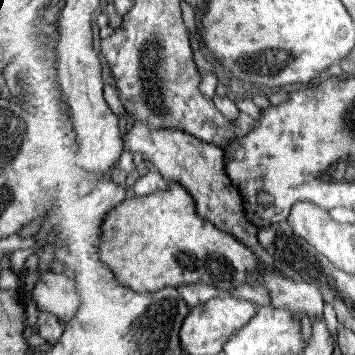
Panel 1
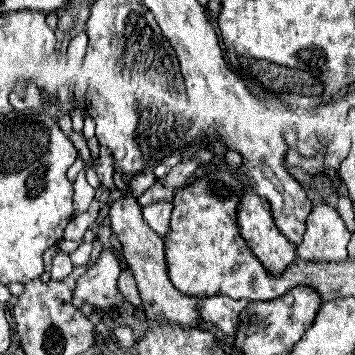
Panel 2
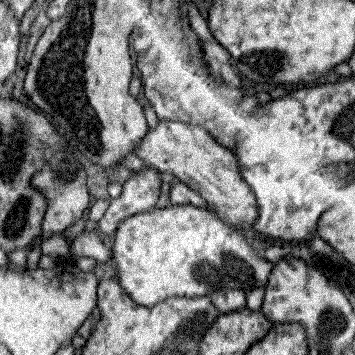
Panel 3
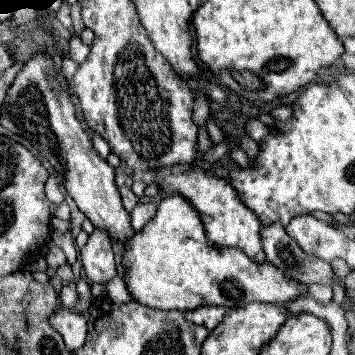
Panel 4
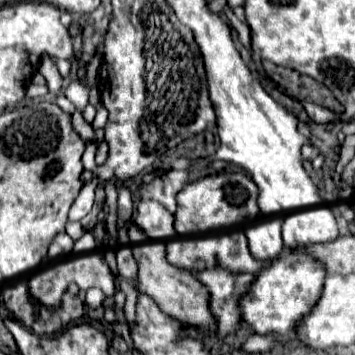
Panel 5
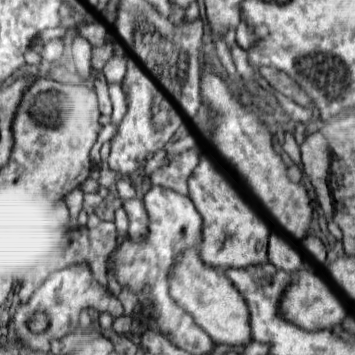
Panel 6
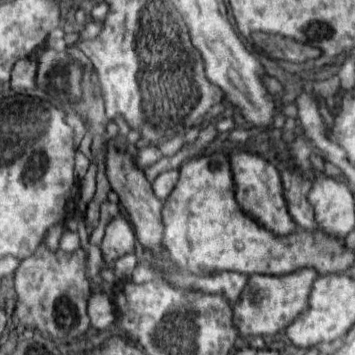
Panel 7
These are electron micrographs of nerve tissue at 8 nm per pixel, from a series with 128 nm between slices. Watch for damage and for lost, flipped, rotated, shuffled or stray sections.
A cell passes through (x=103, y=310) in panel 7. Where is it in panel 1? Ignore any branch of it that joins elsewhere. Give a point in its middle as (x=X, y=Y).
(x=53, y=292)

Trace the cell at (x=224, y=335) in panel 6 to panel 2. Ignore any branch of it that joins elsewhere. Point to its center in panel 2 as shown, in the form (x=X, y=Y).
(x=143, y=250)

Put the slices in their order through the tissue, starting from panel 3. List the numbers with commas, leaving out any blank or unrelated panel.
3, 1, 4, 7, 2, 5, 6

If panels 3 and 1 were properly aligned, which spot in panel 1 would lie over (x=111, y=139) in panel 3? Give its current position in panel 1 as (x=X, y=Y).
(x=81, y=127)

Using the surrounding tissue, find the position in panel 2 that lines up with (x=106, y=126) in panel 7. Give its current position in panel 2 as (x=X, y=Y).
(x=100, y=150)

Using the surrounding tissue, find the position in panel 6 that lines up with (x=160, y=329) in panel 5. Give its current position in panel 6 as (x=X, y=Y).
(x=169, y=333)

